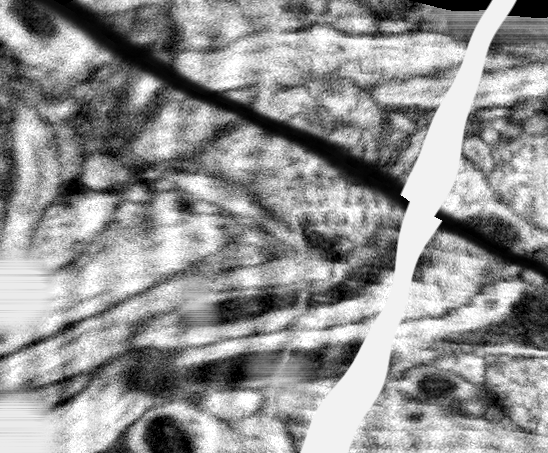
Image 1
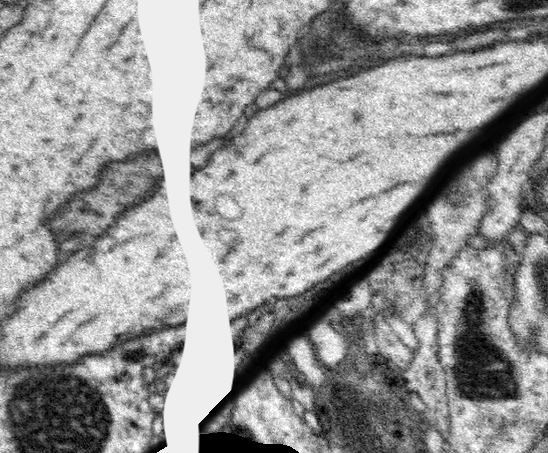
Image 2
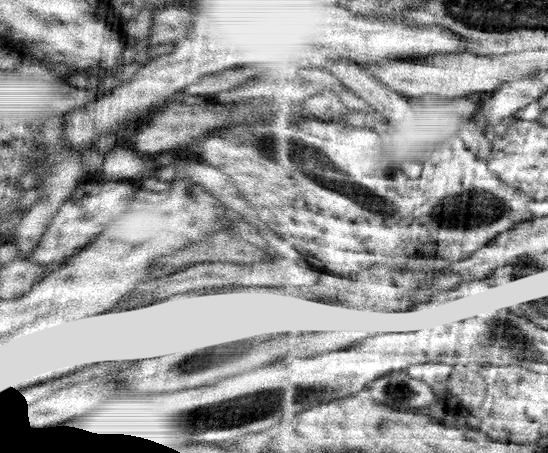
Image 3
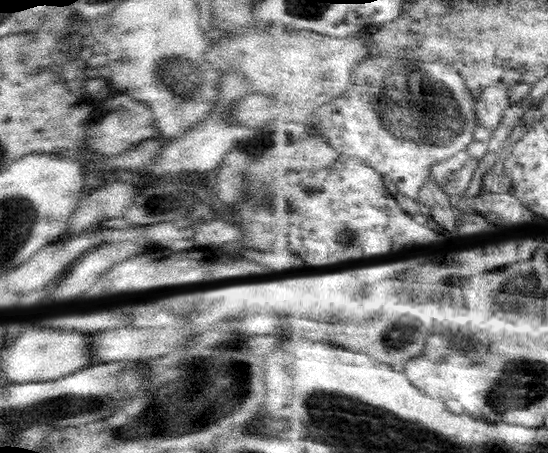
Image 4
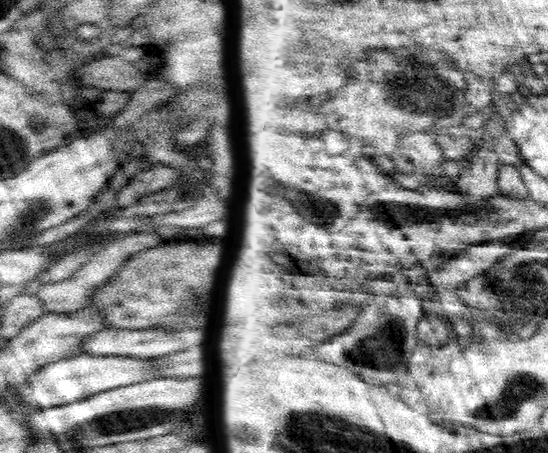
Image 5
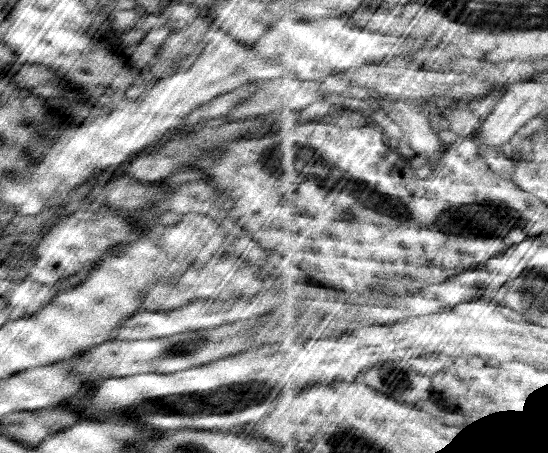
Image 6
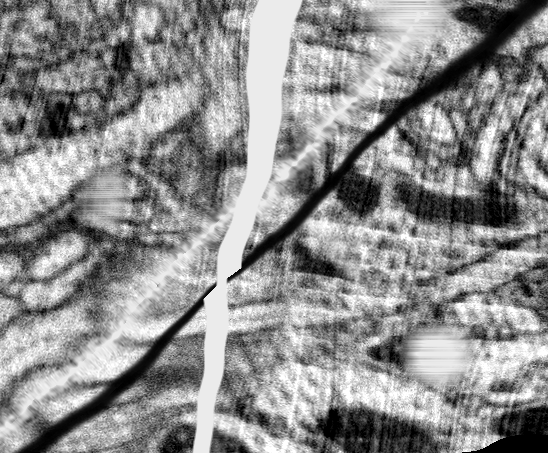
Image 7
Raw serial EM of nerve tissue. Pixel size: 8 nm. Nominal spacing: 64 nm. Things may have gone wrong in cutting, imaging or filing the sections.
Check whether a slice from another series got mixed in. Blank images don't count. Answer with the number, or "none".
2

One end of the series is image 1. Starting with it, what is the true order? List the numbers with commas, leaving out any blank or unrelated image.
1, 3, 6, 7, 5, 4

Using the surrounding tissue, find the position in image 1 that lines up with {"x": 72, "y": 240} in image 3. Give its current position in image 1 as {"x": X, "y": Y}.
{"x": 58, "y": 247}

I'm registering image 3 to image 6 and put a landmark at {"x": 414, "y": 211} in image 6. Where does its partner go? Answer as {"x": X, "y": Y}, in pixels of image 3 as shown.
{"x": 407, "y": 209}

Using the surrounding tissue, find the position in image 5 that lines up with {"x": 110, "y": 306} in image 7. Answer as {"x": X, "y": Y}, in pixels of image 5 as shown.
{"x": 138, "y": 306}

